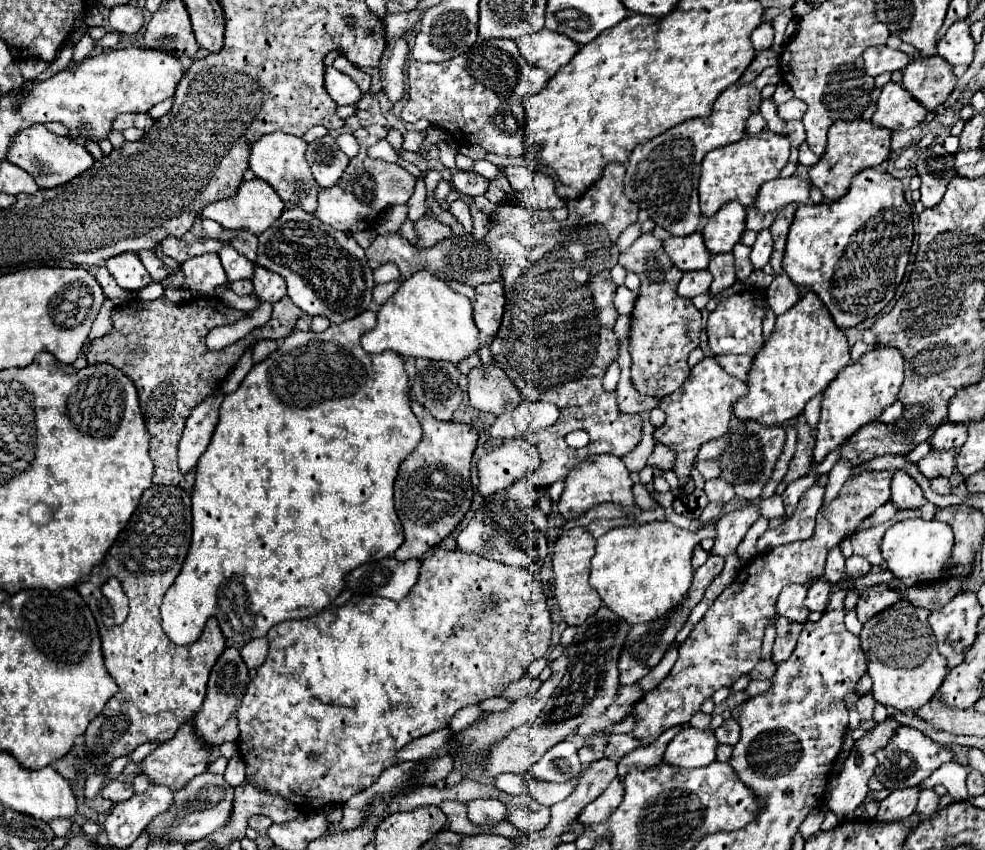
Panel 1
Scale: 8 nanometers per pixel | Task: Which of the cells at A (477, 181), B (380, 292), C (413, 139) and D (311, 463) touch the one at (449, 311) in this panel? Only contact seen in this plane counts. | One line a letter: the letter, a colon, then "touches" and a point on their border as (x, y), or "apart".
A: apart
B: touches (391, 296)
C: apart
D: touches (379, 352)

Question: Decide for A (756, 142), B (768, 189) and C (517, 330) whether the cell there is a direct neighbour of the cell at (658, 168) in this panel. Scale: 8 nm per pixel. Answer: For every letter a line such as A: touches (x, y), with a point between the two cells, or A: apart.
A: touches (700, 169)
B: apart
C: touches (624, 191)

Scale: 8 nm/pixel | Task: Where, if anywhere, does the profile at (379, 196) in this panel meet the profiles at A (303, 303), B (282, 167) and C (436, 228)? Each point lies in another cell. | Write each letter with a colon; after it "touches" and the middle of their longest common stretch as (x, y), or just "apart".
A: touches (330, 225)
B: touches (317, 201)
C: apart

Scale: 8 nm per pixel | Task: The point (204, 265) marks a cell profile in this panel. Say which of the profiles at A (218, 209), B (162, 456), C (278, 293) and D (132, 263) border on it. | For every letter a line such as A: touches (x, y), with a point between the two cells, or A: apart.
A: apart
B: touches (204, 295)
C: apart
D: apart

